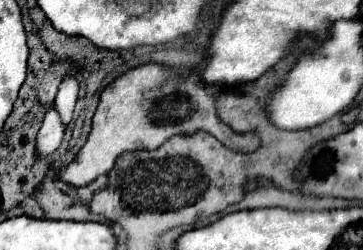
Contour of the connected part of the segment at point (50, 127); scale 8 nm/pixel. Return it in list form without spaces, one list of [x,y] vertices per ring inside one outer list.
[[[52,107],[46,113],[42,127],[38,131],[38,137],[36,137],[36,157],[50,157],[60,147],[62,135],[64,135],[64,127],[60,123],[56,109]]]

